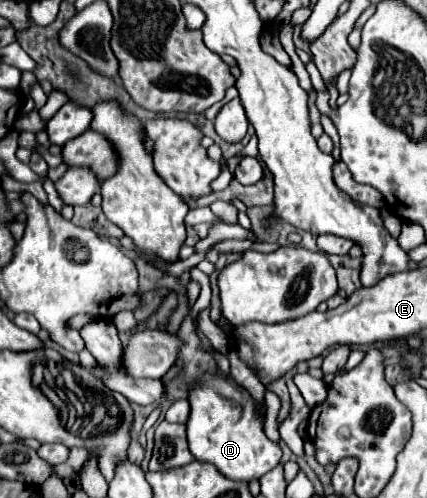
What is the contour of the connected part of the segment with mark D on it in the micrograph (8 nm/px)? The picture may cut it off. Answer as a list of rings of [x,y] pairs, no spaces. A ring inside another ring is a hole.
[[[219,370],[205,372],[199,382],[189,388],[187,400],[191,406],[187,420],[187,440],[197,460],[211,462],[231,480],[247,482],[261,478],[277,466],[277,460],[281,460],[281,448],[277,442],[265,436],[265,416],[257,414],[257,410],[265,410],[265,404],[257,402],[231,376],[225,376]]]

